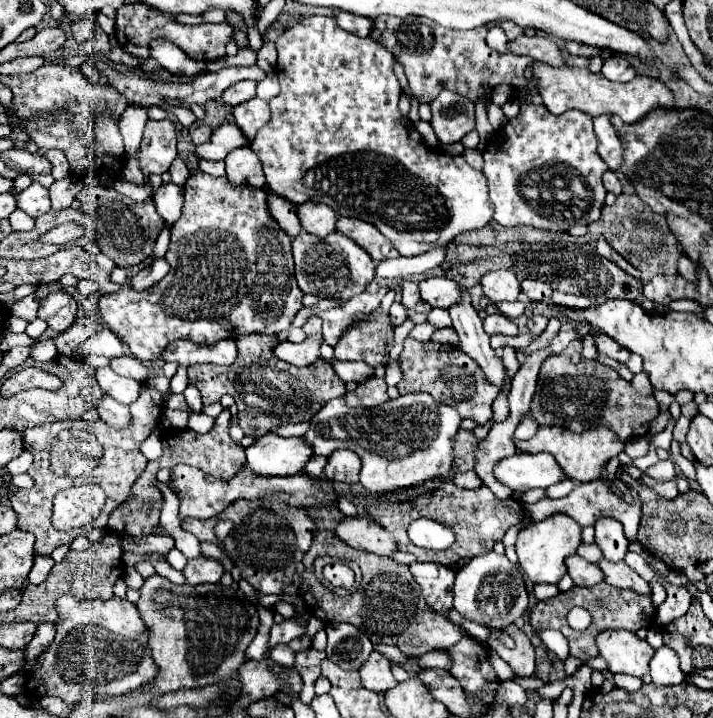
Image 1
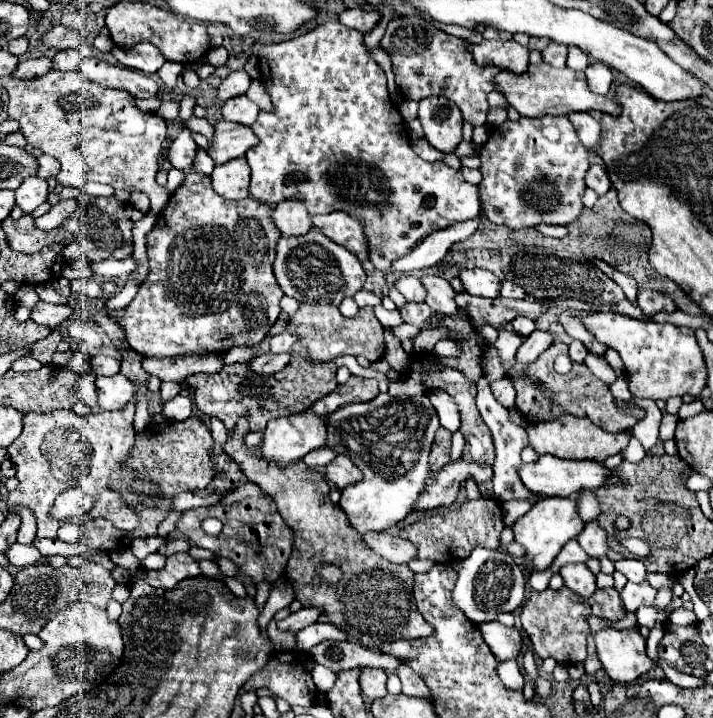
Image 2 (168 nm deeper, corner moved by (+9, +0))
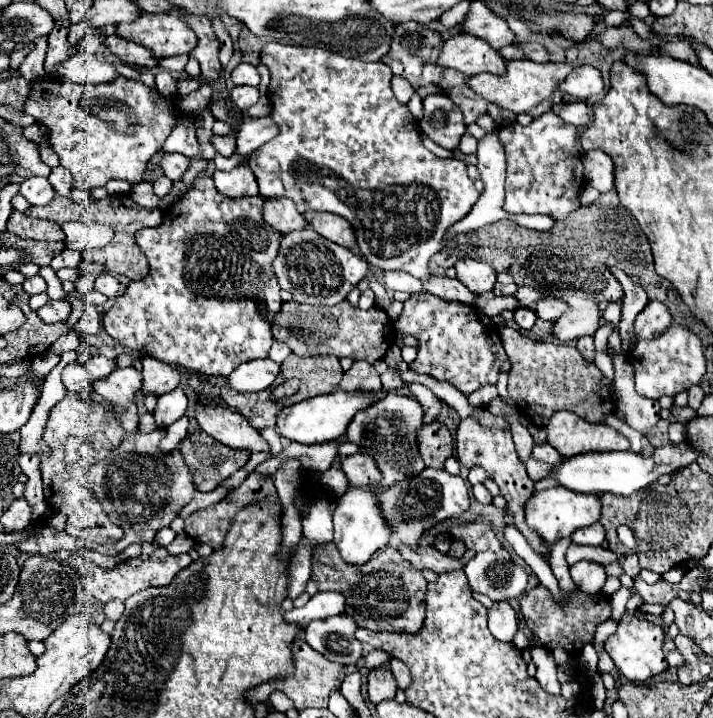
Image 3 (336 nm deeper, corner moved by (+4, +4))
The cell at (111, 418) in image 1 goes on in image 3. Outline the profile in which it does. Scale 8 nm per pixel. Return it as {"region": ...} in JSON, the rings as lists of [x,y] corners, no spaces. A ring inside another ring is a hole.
{"region":[[[69,363],[63,369],[61,379],[67,391],[73,391],[73,393],[81,393],[83,389],[91,389],[93,385],[93,381],[89,379],[89,371],[85,371],[85,365],[79,365],[79,363]]]}

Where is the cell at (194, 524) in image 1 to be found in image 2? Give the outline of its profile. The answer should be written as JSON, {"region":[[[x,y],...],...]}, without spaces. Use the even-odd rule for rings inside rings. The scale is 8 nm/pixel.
{"region":[[[246,483],[244,487],[238,487],[230,491],[218,505],[214,507],[198,507],[190,509],[182,515],[178,523],[178,531],[188,537],[190,543],[202,549],[210,549],[218,557],[232,559],[248,577],[252,577],[254,583],[268,579],[274,583],[280,579],[286,571],[286,561],[292,551],[292,529],[284,523],[280,513],[276,511],[276,503],[256,487],[256,483]],[[206,517],[216,517],[222,521],[222,533],[220,535],[208,535],[202,529],[202,521]]]}

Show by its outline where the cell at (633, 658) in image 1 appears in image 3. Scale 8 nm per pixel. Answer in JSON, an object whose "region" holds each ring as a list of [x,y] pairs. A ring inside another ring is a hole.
{"region":[[[623,615],[621,623],[619,623],[619,629],[605,641],[605,651],[613,659],[615,667],[629,681],[641,683],[641,681],[647,681],[649,677],[667,669],[667,661],[665,661],[665,655],[661,651],[661,645],[663,645],[661,627],[657,627],[657,625],[653,625],[645,619],[637,619],[633,615]]]}

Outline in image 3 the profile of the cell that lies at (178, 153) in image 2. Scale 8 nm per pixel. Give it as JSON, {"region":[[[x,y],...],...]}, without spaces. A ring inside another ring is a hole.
{"region":[[[165,153],[161,165],[163,165],[165,175],[167,175],[171,181],[177,181],[177,179],[181,179],[181,175],[189,169],[189,161],[191,161],[191,159],[185,157],[185,155],[181,155],[181,153]]]}

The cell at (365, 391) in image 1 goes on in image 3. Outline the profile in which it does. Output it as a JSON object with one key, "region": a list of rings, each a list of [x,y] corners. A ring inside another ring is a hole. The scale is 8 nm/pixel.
{"region":[[[355,361],[339,383],[341,391],[349,393],[381,393],[383,385],[379,373],[367,361]]]}

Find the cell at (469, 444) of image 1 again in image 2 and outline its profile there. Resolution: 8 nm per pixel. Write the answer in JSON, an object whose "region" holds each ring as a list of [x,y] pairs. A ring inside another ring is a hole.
{"region":[[[440,427],[436,431],[436,439],[434,439],[432,451],[430,451],[430,469],[432,471],[440,471],[440,467],[450,463],[450,447],[452,447],[450,439],[452,439],[452,433],[446,431],[444,427]]]}

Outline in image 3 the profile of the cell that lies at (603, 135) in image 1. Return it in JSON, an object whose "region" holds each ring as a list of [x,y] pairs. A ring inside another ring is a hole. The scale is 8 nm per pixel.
{"region":[[[563,103],[563,105],[553,105],[553,111],[557,115],[561,115],[563,121],[567,123],[573,123],[577,127],[587,127],[589,121],[591,121],[591,115],[589,115],[589,107],[585,103]]]}

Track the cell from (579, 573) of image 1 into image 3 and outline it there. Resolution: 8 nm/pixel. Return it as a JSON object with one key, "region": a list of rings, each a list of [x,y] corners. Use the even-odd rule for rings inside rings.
{"region":[[[579,561],[579,563],[571,565],[571,579],[585,593],[601,593],[601,587],[603,587],[607,575],[605,575],[603,565]]]}

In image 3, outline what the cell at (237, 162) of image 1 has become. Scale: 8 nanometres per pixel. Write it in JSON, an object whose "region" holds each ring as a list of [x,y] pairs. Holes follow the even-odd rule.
{"region":[[[243,161],[241,165],[237,165],[231,171],[215,171],[213,173],[213,181],[219,193],[227,195],[227,197],[245,197],[245,195],[259,195],[257,189],[257,179],[251,171],[251,167],[247,165],[247,161]]]}

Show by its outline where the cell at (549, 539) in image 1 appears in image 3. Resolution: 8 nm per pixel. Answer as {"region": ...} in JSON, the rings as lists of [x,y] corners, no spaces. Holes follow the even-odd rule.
{"region":[[[551,487],[545,491],[537,491],[525,503],[525,523],[533,529],[545,543],[545,547],[553,547],[553,543],[561,537],[571,537],[577,529],[589,527],[597,523],[601,515],[601,503],[597,495],[581,495],[563,487]]]}

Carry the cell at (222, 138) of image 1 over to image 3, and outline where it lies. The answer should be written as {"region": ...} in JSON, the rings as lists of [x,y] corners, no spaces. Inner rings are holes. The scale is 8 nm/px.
{"region":[[[269,117],[245,119],[243,127],[237,131],[237,155],[249,157],[263,143],[271,141],[277,135],[277,125]]]}

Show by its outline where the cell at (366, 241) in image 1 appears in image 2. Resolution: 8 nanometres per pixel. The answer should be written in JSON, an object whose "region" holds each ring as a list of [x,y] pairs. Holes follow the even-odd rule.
{"region":[[[336,211],[328,215],[316,215],[312,217],[312,225],[320,229],[330,241],[354,253],[360,259],[360,263],[368,261],[368,243],[364,239],[364,231],[360,223],[356,223],[356,219],[352,219],[348,213]]]}

